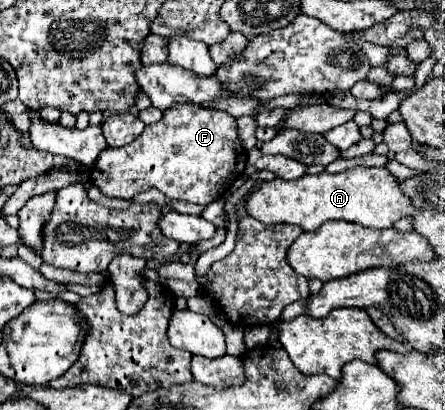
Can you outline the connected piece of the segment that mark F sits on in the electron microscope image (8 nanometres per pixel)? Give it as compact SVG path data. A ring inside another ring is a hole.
M175 104L173 108L165 110L163 118L155 124L149 124L139 138L133 142L119 146L119 148L105 148L97 164L91 166L89 180L95 184L105 196L109 198L133 198L149 188L157 188L165 196L173 200L185 200L199 206L207 206L209 202L221 198L223 186L227 186L231 180L243 174L247 162L245 148L241 146L241 140L237 138L237 122L227 112L221 110L209 110L199 108L197 104Z

